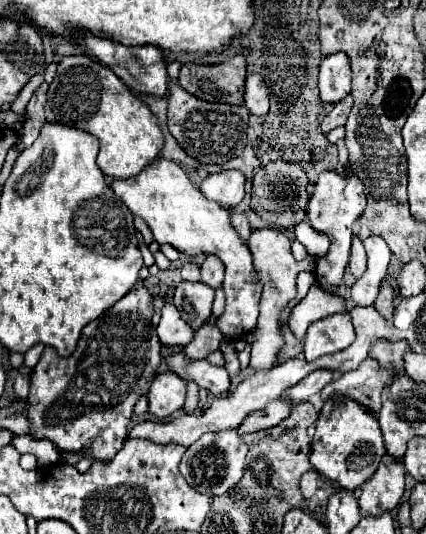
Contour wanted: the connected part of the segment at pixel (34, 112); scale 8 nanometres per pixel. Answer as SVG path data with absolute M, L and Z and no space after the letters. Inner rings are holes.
M42 82L40 88L34 92L34 96L32 96L30 102L28 102L28 108L26 108L26 122L24 122L22 134L19 134L19 152L22 152L25 147L32 146L32 142L34 142L34 140L38 138L38 134L40 134L40 128L44 126L46 90L48 90L48 84Z

